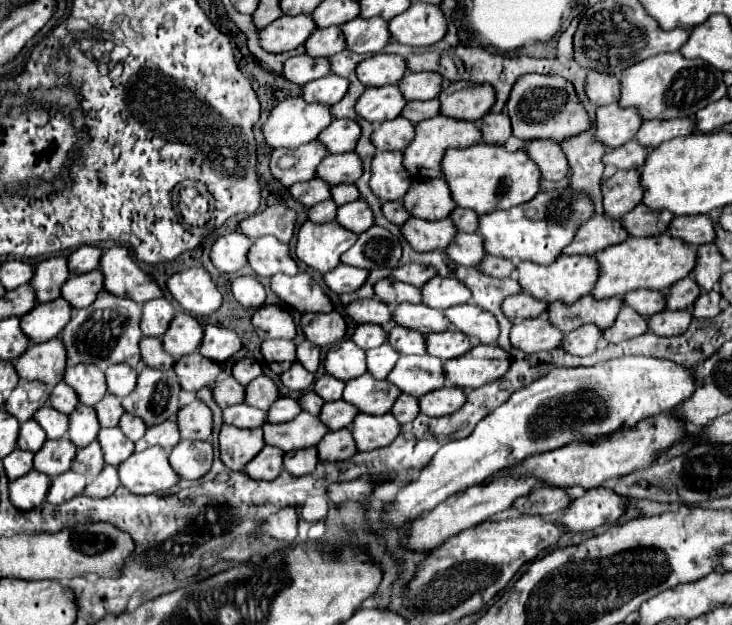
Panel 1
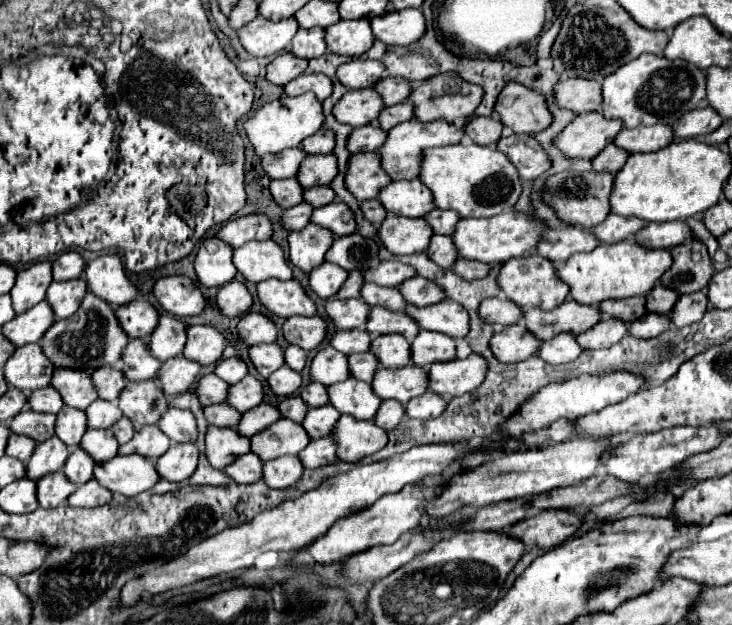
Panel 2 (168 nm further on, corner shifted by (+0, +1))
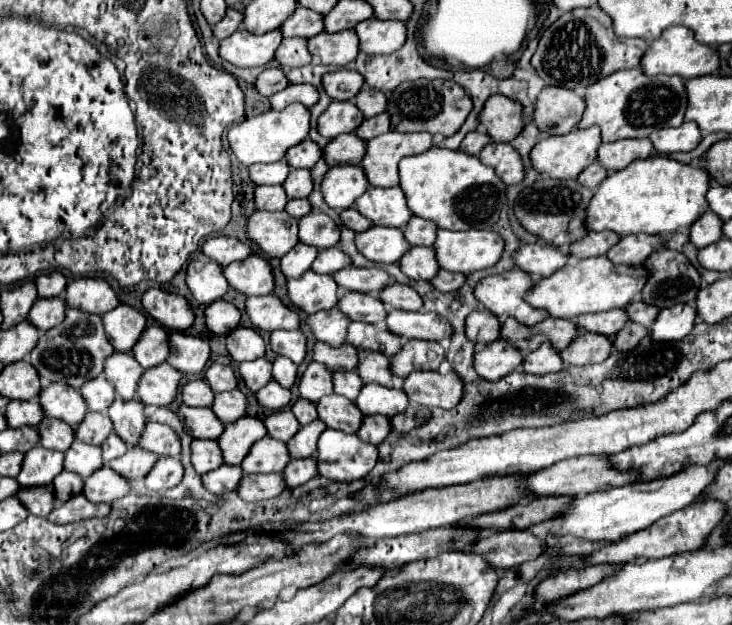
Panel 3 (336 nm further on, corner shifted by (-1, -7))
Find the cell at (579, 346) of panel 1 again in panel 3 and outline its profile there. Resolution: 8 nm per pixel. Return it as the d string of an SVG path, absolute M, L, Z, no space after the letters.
M543 342L535 352L531 352L525 362L523 368L529 374L551 374L551 372L561 372L563 370L563 358L559 354L559 350L553 348L551 342Z

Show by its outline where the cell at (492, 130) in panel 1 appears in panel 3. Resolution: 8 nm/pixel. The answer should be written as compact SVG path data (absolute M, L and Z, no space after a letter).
M473 130L473 132L469 132L465 136L465 140L461 142L461 148L459 150L477 156L489 142L491 142L491 138L489 138L489 134L485 130Z

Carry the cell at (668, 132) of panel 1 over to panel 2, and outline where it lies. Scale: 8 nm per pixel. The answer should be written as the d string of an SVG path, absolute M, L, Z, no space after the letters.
M654 124L654 126L644 126L644 128L620 130L616 134L614 144L624 148L626 152L656 152L668 146L672 140L674 140L674 134L670 126Z

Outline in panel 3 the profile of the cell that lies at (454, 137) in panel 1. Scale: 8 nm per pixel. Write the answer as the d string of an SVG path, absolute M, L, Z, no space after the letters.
M393 130L367 142L367 156L361 164L373 186L399 186L399 160L427 152L429 148L433 148L433 134L401 134Z

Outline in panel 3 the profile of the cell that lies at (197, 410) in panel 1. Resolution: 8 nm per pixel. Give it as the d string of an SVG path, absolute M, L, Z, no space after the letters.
M147 422L139 446L145 450L157 452L159 456L179 456L181 454L181 440L177 432L171 426L157 424L157 422Z

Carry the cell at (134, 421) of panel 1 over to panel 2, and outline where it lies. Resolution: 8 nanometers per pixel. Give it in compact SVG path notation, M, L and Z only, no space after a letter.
M120 418L114 426L112 426L112 432L116 436L116 440L120 444L126 444L132 436L134 436L134 430L132 430L132 422L128 418Z

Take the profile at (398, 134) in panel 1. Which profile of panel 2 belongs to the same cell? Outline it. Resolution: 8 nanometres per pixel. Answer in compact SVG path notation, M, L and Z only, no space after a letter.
M376 124L370 126L360 126L354 128L352 134L346 140L346 148L350 150L350 154L356 152L376 152L376 148L380 148L386 140L386 132L380 130Z

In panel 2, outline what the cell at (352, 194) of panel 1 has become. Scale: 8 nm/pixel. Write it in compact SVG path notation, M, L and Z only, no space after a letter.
M320 186L320 188L308 188L304 190L304 202L312 204L314 208L320 208L320 206L326 206L334 200L334 192L332 188L328 186Z

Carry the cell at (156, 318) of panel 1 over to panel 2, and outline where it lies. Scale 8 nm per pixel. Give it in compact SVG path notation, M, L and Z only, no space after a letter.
M142 296L124 306L118 306L116 318L120 320L120 328L128 332L128 338L148 338L158 324L158 312Z

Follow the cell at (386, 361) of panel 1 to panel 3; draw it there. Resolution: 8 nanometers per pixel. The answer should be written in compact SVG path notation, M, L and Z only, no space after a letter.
M357 370L335 372L333 374L333 386L335 386L335 394L341 394L349 400L355 400L359 396L359 390L363 388L363 380L357 374Z

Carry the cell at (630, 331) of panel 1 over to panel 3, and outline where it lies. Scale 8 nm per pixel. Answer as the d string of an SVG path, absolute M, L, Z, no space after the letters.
M581 332L581 336L577 336L577 340L573 340L573 344L569 344L569 348L561 352L561 356L567 364L583 366L583 364L605 362L611 350L613 342L607 336L595 332Z

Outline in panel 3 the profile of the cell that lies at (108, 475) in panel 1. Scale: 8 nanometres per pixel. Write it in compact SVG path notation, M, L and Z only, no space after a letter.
M79 494L73 500L65 502L63 506L55 508L47 518L57 524L65 524L65 522L77 522L85 518L103 518L109 512L111 512L109 504L93 504L83 494Z

